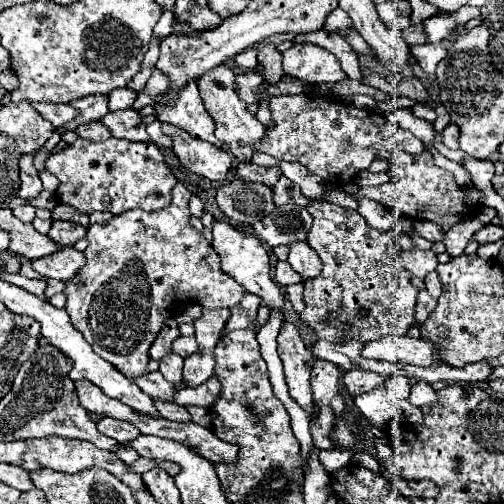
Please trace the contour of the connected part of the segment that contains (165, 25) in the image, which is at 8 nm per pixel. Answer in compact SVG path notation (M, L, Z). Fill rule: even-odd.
M165 12L165 14L161 16L161 26L155 26L155 30L153 30L153 36L155 36L155 38L163 40L163 38L167 38L167 36L171 34L171 18L173 18L171 12Z

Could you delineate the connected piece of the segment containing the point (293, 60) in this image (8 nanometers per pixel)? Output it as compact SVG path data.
M295 44L283 54L283 70L303 82L337 84L343 80L339 60L329 52L313 44Z

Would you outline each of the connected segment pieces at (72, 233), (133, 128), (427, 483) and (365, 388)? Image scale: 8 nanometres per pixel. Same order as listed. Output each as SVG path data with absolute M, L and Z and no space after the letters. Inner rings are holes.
M53 222L51 224L51 230L47 234L55 244L61 244L61 246L73 246L77 240L81 240L85 236L85 228L79 226L79 224L73 224L73 222Z
M133 108L109 112L101 122L111 132L113 138L123 138L123 140L131 140L131 142L149 140L149 134L145 132L145 124Z
M423 480L423 482L409 482L409 486L419 492L423 498L435 498L439 492L439 486L431 480Z
M359 368L345 372L343 378L341 378L345 390L347 390L353 398L359 396L359 394L363 394L363 392L369 392L369 390L377 388L377 386L381 384L381 380L383 380L381 374L367 372L367 370L359 370Z

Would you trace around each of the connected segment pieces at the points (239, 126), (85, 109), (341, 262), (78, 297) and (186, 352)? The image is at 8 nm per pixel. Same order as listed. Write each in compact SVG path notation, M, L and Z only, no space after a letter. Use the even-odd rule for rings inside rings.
M221 64L221 66L215 66L213 70L205 72L199 78L197 86L199 86L199 94L203 98L205 110L215 122L215 136L231 146L231 154L237 158L237 162L251 162L251 156L255 154L255 150L251 150L251 142L263 138L265 126L253 114L249 114L247 104L243 100L239 100L239 96L235 94L233 82L235 82L235 72L229 66Z
M105 94L85 96L83 100L73 100L71 106L73 108L79 108L79 116L71 124L65 124L63 128L57 128L57 130L63 134L67 130L75 130L79 124L87 124L87 122L93 122L93 120L101 120L109 112L107 102L109 102L109 98Z
M313 200L307 210L313 216L307 244L319 254L323 268L315 280L307 280L301 320L319 340L333 344L347 340L367 344L385 336L405 336L415 326L419 290L411 284L411 274L395 264L395 256L399 254L395 238L399 234L395 230L375 230L357 210L347 210L325 200ZM361 310L367 310L367 316L359 316ZM331 320L341 322L343 328L329 326Z
M177 182L173 188L171 206L159 212L123 212L123 216L111 218L105 226L89 226L87 240L89 248L85 250L87 264L79 270L75 280L65 282L67 306L65 310L71 316L71 324L83 334L91 348L107 362L111 362L125 376L145 374L149 362L149 348L157 338L167 314L173 314L173 308L181 302L197 302L203 308L233 308L239 306L243 298L243 288L235 284L219 268L219 256L205 240L205 236L195 230L189 222L189 198L191 192L183 182Z
M179 336L175 342L173 342L173 348L171 348L173 354L179 354L183 358L191 356L191 354L197 354L199 352L199 346L195 342L195 336Z

